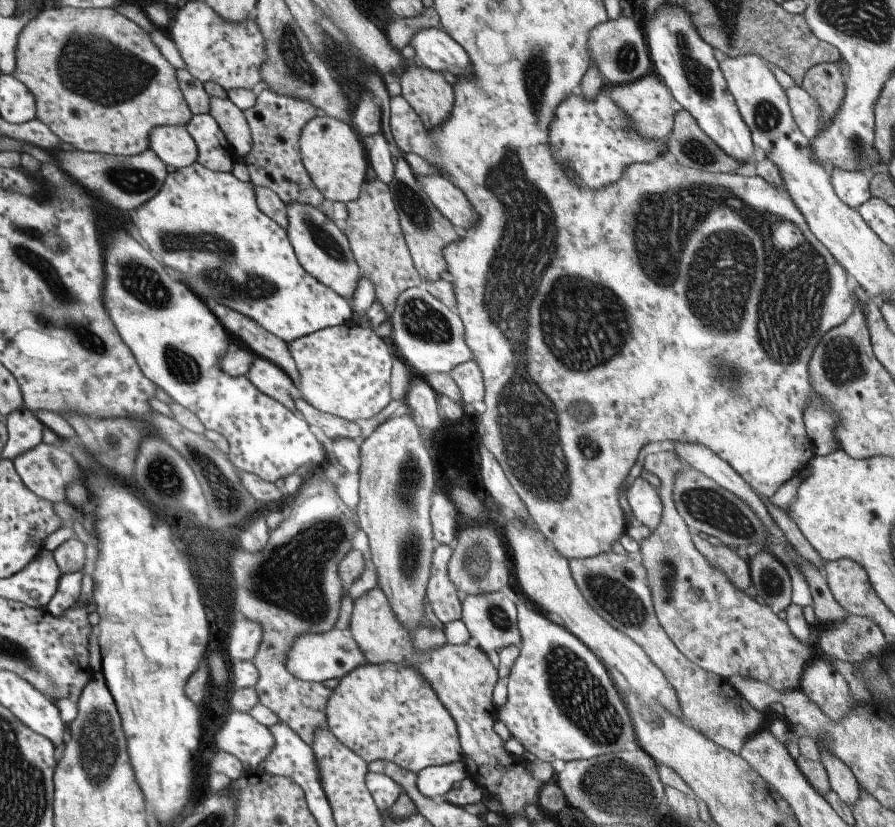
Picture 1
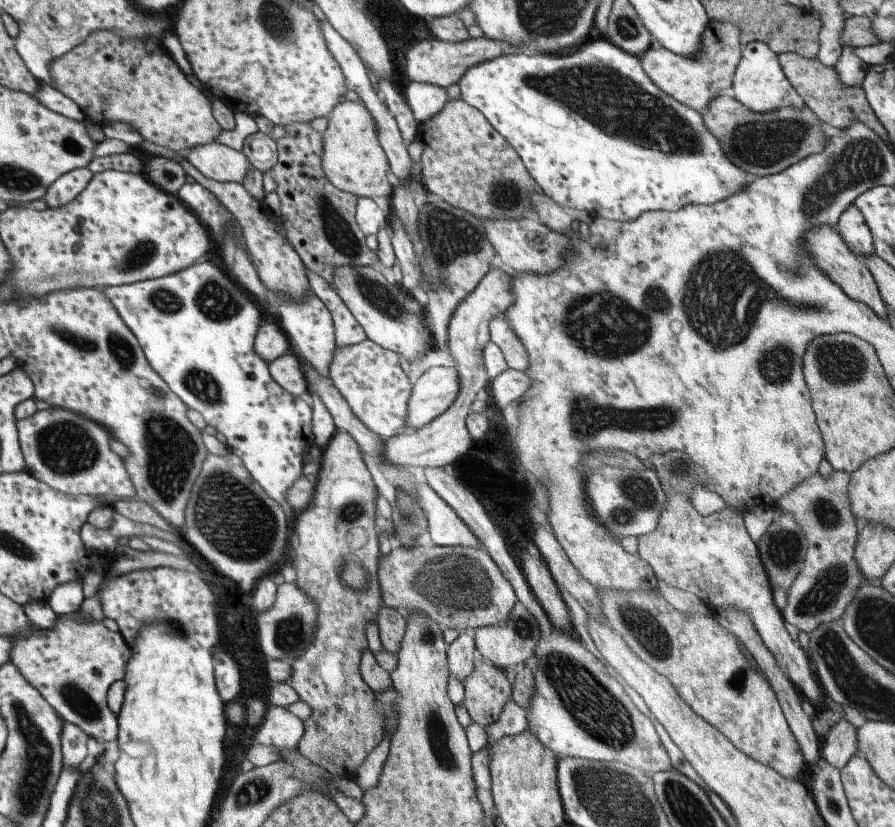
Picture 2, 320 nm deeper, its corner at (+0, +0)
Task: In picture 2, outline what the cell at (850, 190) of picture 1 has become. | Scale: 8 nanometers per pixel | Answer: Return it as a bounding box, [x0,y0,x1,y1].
[836,203,874,258]

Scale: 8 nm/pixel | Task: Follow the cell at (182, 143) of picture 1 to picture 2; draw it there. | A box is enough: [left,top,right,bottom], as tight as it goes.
[187,142,254,183]

